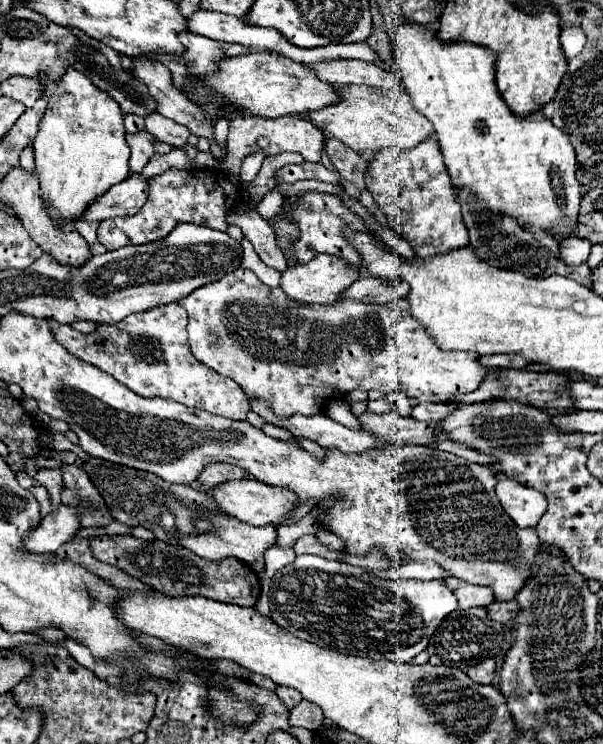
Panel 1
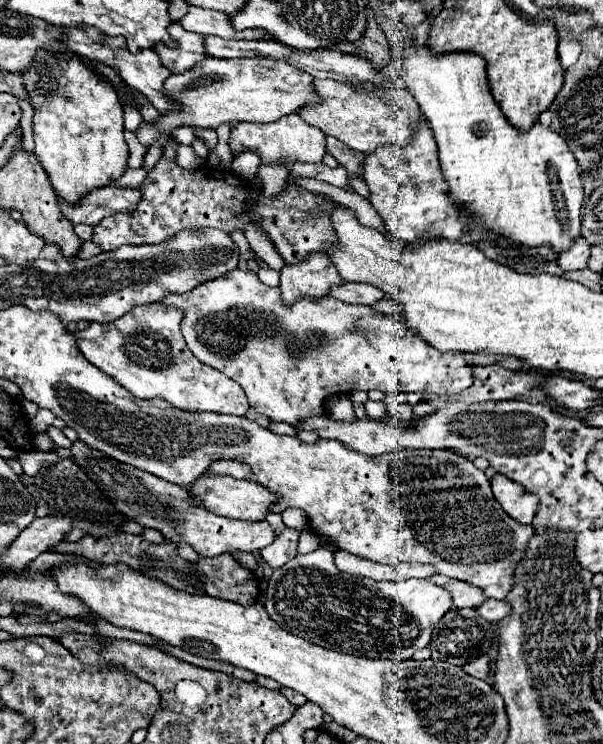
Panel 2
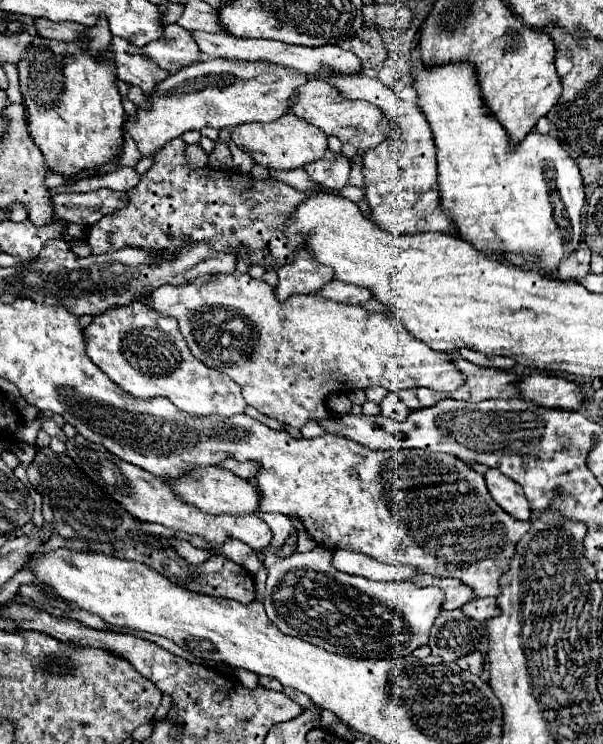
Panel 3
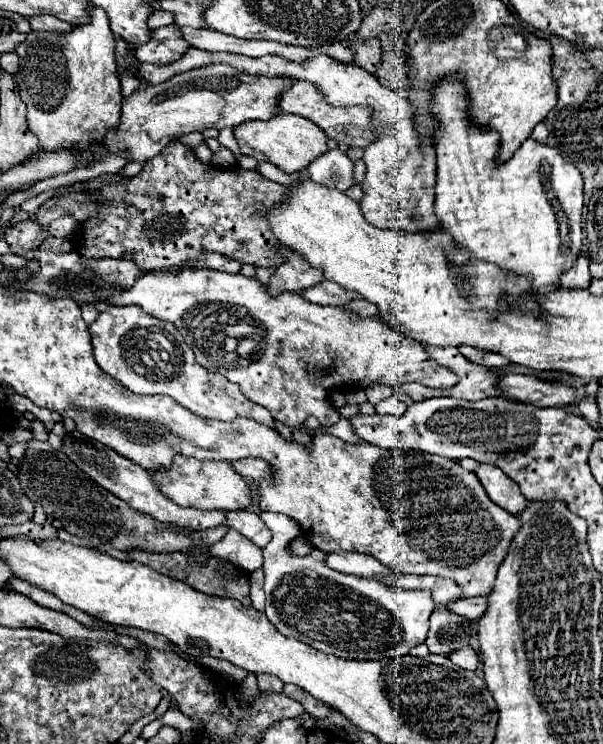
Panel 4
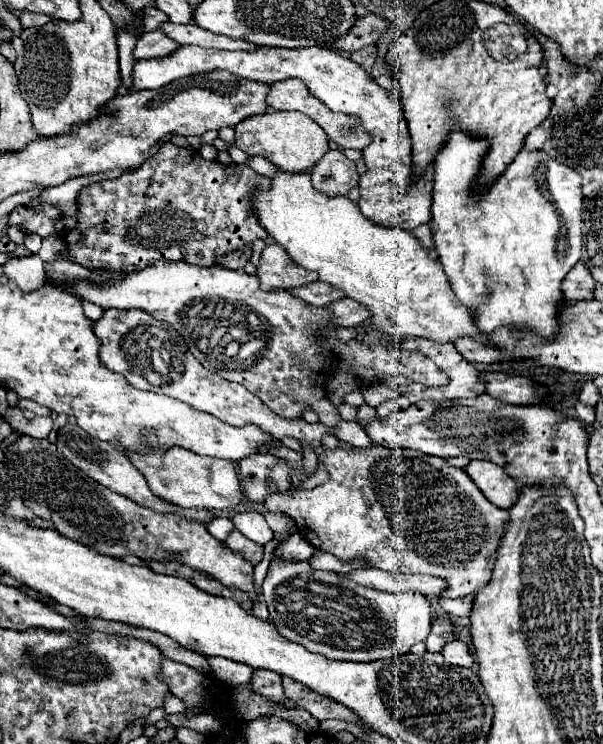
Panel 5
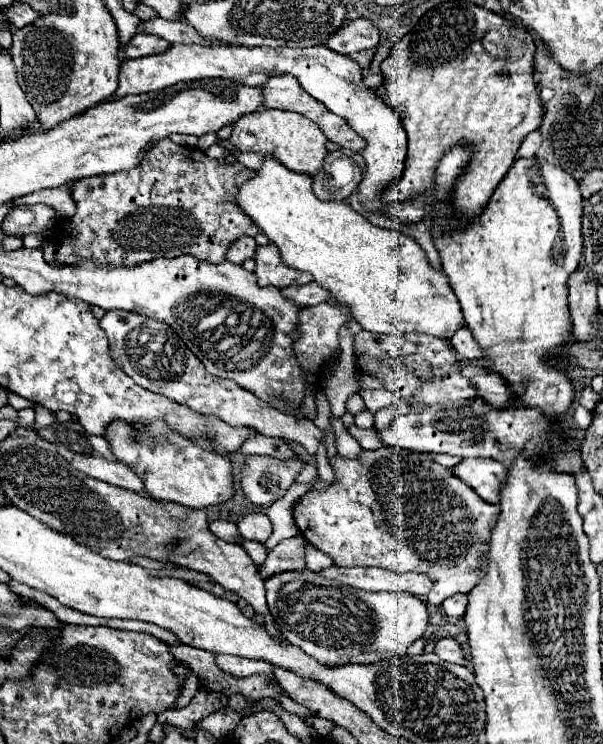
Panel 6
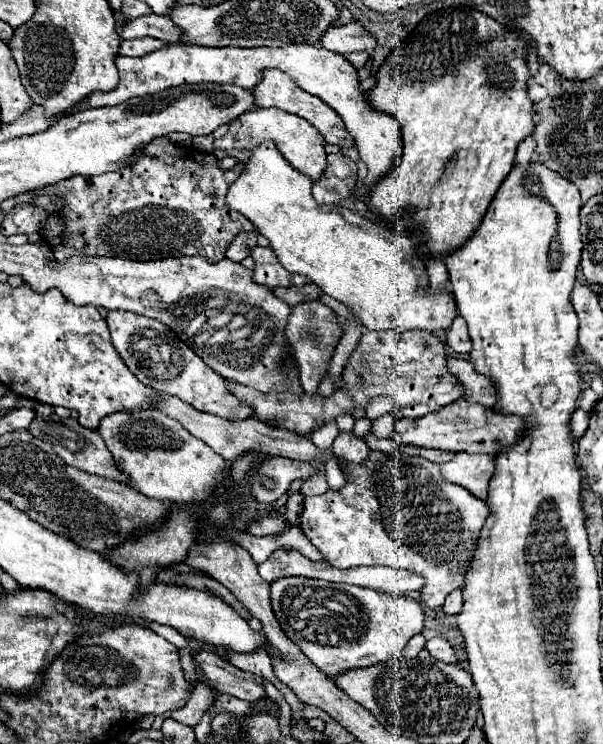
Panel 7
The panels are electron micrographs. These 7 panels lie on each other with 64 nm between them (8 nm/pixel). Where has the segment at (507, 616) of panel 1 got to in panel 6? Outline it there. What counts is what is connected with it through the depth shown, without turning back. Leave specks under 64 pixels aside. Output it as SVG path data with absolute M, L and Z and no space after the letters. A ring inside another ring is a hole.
M456 594L456 596L450 596L448 600L444 600L442 604L442 610L446 612L446 616L452 616L452 618L460 618L466 610L466 594Z

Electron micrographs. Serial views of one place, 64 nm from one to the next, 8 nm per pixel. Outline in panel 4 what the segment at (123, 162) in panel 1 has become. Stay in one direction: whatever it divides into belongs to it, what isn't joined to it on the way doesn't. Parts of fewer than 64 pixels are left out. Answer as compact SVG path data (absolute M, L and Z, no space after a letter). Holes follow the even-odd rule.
M88 6L88 14L90 22L74 26L72 32L30 32L28 40L16 46L16 54L20 56L20 68L16 72L18 94L28 106L28 126L46 150L86 146L88 140L100 140L108 128L116 128L120 120L122 94L114 56L116 40L102 8Z

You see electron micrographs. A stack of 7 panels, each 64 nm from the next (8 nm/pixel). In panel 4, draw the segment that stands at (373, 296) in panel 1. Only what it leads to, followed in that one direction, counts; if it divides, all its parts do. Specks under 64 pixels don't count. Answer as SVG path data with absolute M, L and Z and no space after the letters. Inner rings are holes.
M324 280L312 288L306 288L302 292L302 296L314 304L322 304L322 306L344 306L350 300L358 298L356 292L350 292L346 288L342 288L340 284L334 284L330 280Z

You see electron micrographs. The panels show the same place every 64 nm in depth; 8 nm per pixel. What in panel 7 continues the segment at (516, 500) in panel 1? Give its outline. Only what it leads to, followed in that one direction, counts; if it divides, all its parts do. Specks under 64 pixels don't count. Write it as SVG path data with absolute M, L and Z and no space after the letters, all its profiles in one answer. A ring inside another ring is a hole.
M450 452L452 460L440 462L440 472L450 484L458 484L472 492L476 498L484 500L488 490L488 480L494 474L494 458L488 454L468 454Z

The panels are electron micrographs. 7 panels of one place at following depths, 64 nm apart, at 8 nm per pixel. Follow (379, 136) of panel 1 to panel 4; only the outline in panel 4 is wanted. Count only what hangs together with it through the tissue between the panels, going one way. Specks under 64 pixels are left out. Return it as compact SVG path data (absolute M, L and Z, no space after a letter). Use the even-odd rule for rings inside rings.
M304 80L292 82L292 86L280 94L278 108L282 112L300 114L300 116L312 120L314 124L318 124L326 132L328 138L336 140L338 144L346 144L350 148L366 148L372 140L376 140L374 132L370 130L370 110L368 108L358 108L358 106L354 106L354 108L334 108L324 100L324 96L310 82L304 82Z

